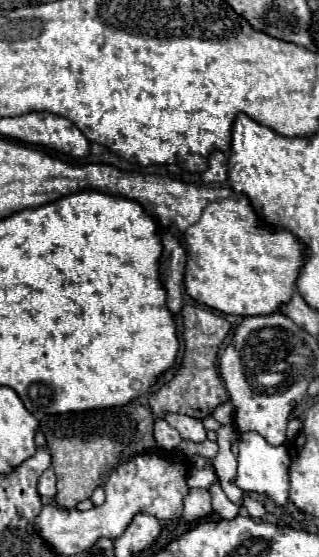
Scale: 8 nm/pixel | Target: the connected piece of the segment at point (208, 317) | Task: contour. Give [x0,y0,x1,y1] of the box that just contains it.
[149,306,231,420]

